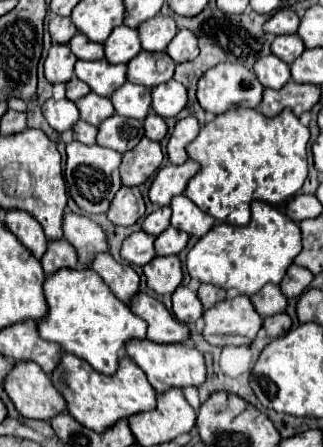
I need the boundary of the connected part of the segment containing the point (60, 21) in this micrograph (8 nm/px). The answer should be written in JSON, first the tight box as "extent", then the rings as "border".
{"extent":[50,17,78,45],"border":[[[52,17],[50,19],[50,35],[52,35],[54,43],[68,45],[76,33],[78,33],[78,29],[74,27],[74,23],[68,17]]]}

